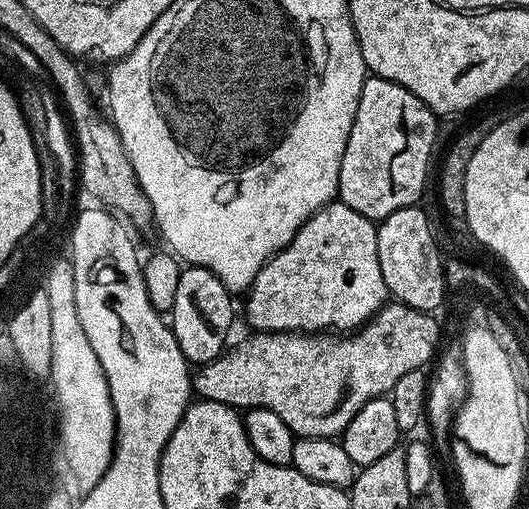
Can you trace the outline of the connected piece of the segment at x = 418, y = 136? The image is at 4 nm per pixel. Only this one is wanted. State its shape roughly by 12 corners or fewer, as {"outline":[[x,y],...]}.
{"outline":[[361,87],[338,200],[376,223],[418,206],[436,114]]}

